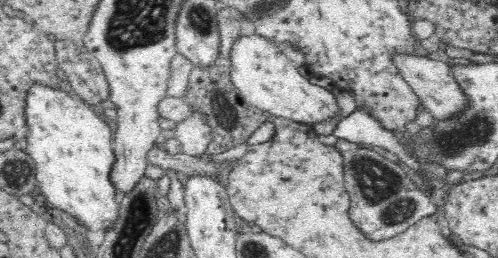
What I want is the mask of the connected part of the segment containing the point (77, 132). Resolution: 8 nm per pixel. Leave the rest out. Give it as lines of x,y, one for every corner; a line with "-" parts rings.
35,85
27,93
25,119
29,133
26,135
26,152
36,163
36,181
43,191
48,205
65,211
82,225
82,229
91,232
111,231
119,219
120,194
112,181
115,150
113,150
113,133
109,125
99,117
96,109
81,99
75,99
61,89
50,89
44,85

